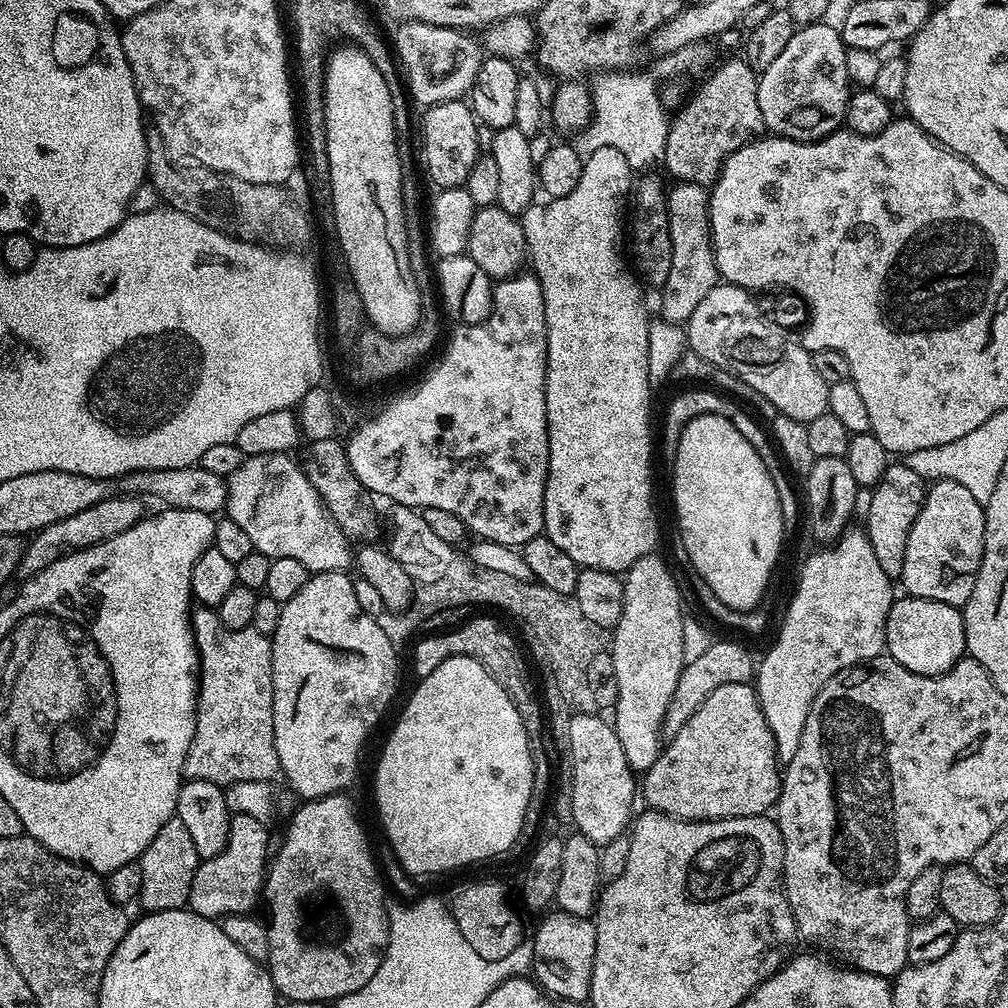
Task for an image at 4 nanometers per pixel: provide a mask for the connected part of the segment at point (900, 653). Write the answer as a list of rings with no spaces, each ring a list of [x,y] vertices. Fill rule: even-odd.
[[[905,595],[903,599],[893,599],[892,609],[886,618],[884,642],[887,655],[894,657],[902,666],[906,666],[906,670],[917,672],[923,676],[940,676],[944,672],[949,672],[966,652],[963,611],[946,602],[934,602],[917,596]]]

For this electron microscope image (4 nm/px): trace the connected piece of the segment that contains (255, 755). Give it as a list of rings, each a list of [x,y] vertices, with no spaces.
[[[203,606],[197,607],[192,613],[192,633],[196,643],[196,652],[200,655],[200,691],[196,694],[196,729],[194,738],[190,742],[190,750],[184,759],[184,776],[190,780],[205,780],[221,786],[227,786],[234,782],[258,782],[266,780],[275,781],[275,776],[281,775],[278,762],[278,750],[274,746],[274,682],[272,681],[272,642],[271,639],[253,628],[242,630],[226,630],[218,618],[216,611]]]

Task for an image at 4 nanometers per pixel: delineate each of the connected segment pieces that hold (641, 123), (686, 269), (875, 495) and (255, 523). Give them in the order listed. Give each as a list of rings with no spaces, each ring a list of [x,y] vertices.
[[[698,41],[670,55],[659,55],[652,64],[651,72],[604,70],[597,73],[590,84],[592,122],[577,135],[577,149],[584,154],[604,148],[618,150],[636,172],[651,169],[648,167],[661,163],[664,158],[670,116],[669,113],[666,114],[654,80],[664,80],[668,76],[676,76],[702,67],[710,58],[710,45],[712,44],[707,41]]]
[[[676,182],[667,189],[671,269],[660,296],[659,315],[670,323],[683,325],[694,314],[694,306],[714,290],[720,280],[712,249],[712,227],[708,221],[708,198],[703,184]]]
[[[906,462],[889,463],[878,483],[870,489],[872,497],[868,500],[868,517],[862,521],[862,527],[868,533],[870,546],[874,546],[874,554],[882,570],[893,578],[902,574],[902,562],[906,562],[906,542],[910,538],[910,526],[914,526],[914,518],[918,518],[918,510],[922,510],[926,495],[926,481]]]
[[[286,452],[244,457],[242,466],[226,477],[227,519],[242,526],[255,551],[274,560],[298,558],[310,574],[343,572],[347,564],[353,563],[353,545],[332,520],[314,486],[310,486],[303,467],[292,458]]]

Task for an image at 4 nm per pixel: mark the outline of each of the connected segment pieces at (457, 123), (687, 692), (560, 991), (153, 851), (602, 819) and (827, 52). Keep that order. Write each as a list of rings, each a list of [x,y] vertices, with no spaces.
[[[463,99],[431,105],[424,116],[424,168],[430,179],[436,183],[437,189],[459,188],[464,185],[470,174],[470,166],[474,166],[476,157],[481,155],[476,133],[477,118],[471,107]]]
[[[717,639],[706,650],[706,654],[702,654],[699,658],[694,658],[694,662],[685,664],[678,678],[678,686],[674,686],[674,698],[670,698],[670,706],[666,706],[666,714],[664,715],[664,726],[662,736],[665,741],[672,740],[678,730],[682,730],[682,726],[694,714],[694,710],[698,710],[698,706],[702,706],[702,702],[714,690],[718,690],[718,686],[726,686],[727,684],[747,684],[754,676],[754,656],[747,652],[740,644],[735,644],[732,640]]]
[[[559,910],[549,911],[544,917],[545,920],[536,928],[536,937],[530,947],[536,983],[545,993],[560,1000],[587,1001],[594,966],[595,923],[587,916],[575,916]]]
[[[170,819],[158,834],[154,834],[154,842],[146,846],[138,861],[142,870],[142,890],[138,899],[142,902],[145,913],[162,910],[178,910],[185,907],[190,898],[190,886],[194,882],[196,868],[200,864],[198,850],[194,850],[194,842],[186,831],[186,825],[178,819]]]
[[[580,710],[572,715],[566,729],[568,735],[568,752],[572,755],[572,824],[581,836],[590,838],[595,844],[609,844],[614,838],[625,835],[634,820],[632,803],[638,800],[638,780],[632,767],[626,762],[626,753],[622,750],[622,742],[618,742],[618,734],[611,723],[608,724],[600,715],[592,710]]]
[[[828,22],[797,27],[786,50],[782,50],[782,55],[772,65],[766,66],[766,70],[758,76],[758,110],[762,110],[764,127],[771,135],[785,136],[791,140],[822,140],[844,124],[850,95],[847,52],[848,48],[840,35],[839,27],[831,28]]]

